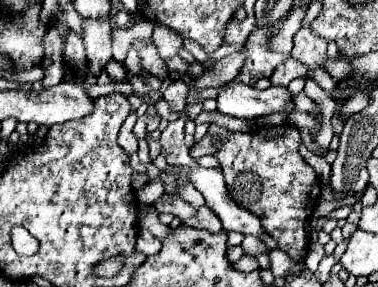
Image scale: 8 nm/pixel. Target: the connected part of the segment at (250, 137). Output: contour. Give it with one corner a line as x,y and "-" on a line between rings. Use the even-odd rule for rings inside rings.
209,124
209,132
207,136
197,142
191,148
191,156
193,158
201,158
201,156
215,156
221,162
223,174
225,174
225,182
229,188
231,198
245,210
253,212
255,216
259,216
261,226
265,226
265,232
275,238
277,248
281,248
283,252
289,254
289,258
293,262
305,262
307,256
307,246
309,246
309,236
305,230
305,222
309,220
313,208
317,206
321,194
321,182
319,176
315,174
315,170
299,156
299,144
301,144
301,136
299,130
291,124
283,124
283,126
271,126
271,128
259,128
251,134
233,134
217,124
-
211,138
221,138
223,144
213,144

